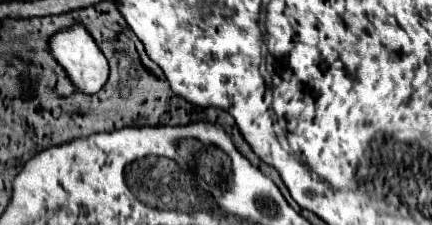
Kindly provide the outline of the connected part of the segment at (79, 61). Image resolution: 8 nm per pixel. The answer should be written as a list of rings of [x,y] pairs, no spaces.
[[[83,25],[53,35],[51,51],[79,91],[91,95],[105,85],[109,77],[107,59]]]

